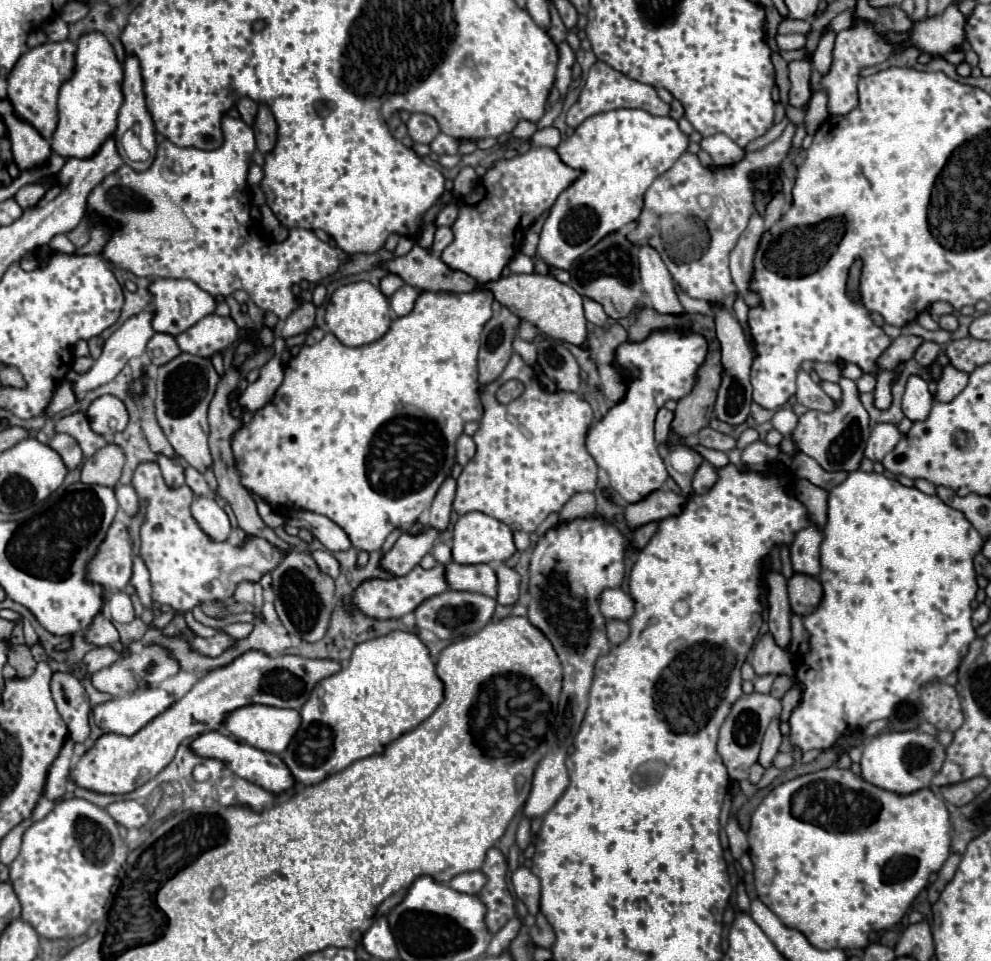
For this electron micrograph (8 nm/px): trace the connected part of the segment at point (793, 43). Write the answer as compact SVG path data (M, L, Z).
M778 35L776 43L780 49L802 49L806 45L806 37L804 35Z

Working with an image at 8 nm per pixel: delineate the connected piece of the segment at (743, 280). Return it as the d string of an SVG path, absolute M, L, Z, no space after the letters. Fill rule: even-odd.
M754 213L748 221L746 231L742 233L742 237L738 239L736 247L730 253L730 273L732 279L738 287L738 291L744 295L746 305L754 307L758 303L758 297L748 289L748 281L752 275L752 259L754 259L754 251L758 247L760 235L764 231L764 219L760 213Z

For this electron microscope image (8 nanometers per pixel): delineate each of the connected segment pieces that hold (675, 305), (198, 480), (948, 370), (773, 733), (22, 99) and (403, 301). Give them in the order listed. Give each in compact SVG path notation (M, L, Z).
M640 247L640 275L646 303L662 315L682 315L686 313L674 289L674 281L662 263L660 255L652 247Z
M186 465L186 485L194 491L196 497L206 497L210 493L204 477L194 467L190 467L190 465Z
M944 353L938 355L938 361L942 363L942 377L938 381L938 393L936 393L936 399L942 401L942 403L950 403L968 383L968 375L954 369L948 359L944 357Z
M780 721L770 723L770 727L766 729L766 735L764 735L764 741L762 741L762 749L760 749L758 763L760 763L764 769L772 767L772 759L774 759L774 755L778 753L780 745L782 745L782 735L780 735L778 723L780 723Z
M60 41L60 43L44 43L28 53L24 53L14 69L8 75L8 99L14 107L14 115L20 121L26 121L42 133L42 137L50 139L56 125L58 125L58 91L62 83L66 83L74 73L74 55L76 55L76 43L72 41Z
M402 285L402 287L390 297L390 307L392 307L392 311L394 311L398 317L402 317L402 315L406 315L406 313L412 313L418 295L420 295L418 289L414 289L414 287L410 287L410 285Z

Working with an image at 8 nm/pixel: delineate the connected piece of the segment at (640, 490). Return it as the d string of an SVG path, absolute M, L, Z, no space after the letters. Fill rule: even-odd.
M658 331L642 343L622 343L618 347L616 363L622 369L636 367L638 379L628 381L628 393L624 401L612 407L600 423L590 427L586 447L596 463L608 473L612 491L618 493L626 503L642 501L646 493L654 493L654 489L664 487L668 471L652 435L654 417L668 399L678 401L690 393L696 369L702 365L706 349L708 345L700 335L680 335L674 331Z

